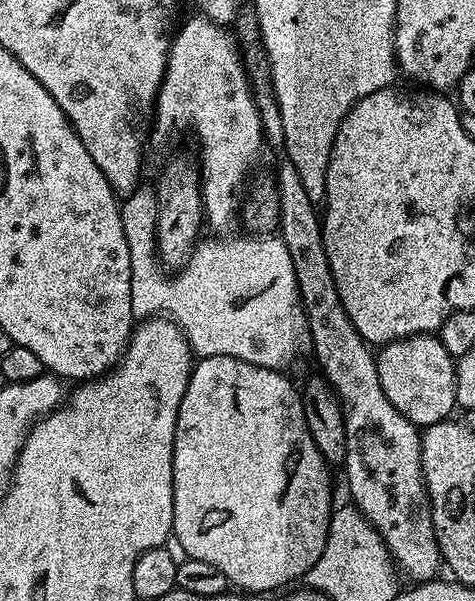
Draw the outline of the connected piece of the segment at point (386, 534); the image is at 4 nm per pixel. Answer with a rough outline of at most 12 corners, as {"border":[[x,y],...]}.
{"border":[[281,162],[278,235],[344,415],[349,500],[407,582],[443,568],[422,433],[380,387]]}

